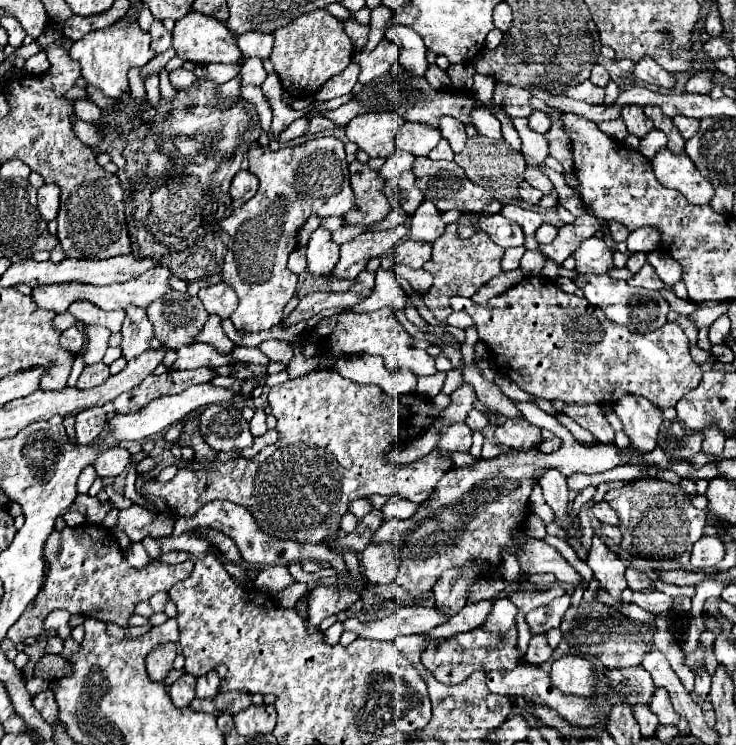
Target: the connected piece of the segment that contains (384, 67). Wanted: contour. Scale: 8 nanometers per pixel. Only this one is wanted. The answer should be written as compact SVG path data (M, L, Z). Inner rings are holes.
M384 38L374 52L356 52L352 60L358 62L362 68L358 82L366 84L366 82L374 80L376 76L386 74L390 70L390 66L394 62L398 62L398 46L394 46L394 42Z

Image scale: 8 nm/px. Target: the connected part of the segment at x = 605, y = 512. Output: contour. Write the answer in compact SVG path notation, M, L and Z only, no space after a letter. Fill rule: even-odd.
M600 502L600 504L596 504L596 506L592 508L592 514L594 514L600 522L604 522L604 524L618 526L618 516L616 516L616 512L608 506L608 502Z

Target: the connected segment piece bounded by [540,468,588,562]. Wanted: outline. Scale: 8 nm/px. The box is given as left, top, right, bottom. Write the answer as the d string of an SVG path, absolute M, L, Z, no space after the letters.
M544 470L542 478L540 478L540 486L542 486L542 492L544 492L544 500L546 504L554 510L554 522L564 528L570 536L568 544L574 548L576 556L580 560L586 562L588 558L588 550L582 548L580 544L580 538L582 538L582 532L580 532L580 522L574 522L570 518L570 500L568 500L568 486L566 486L566 478L558 472L558 470Z

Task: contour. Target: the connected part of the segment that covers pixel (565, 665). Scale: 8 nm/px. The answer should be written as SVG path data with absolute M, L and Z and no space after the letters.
M562 656L552 662L550 670L552 684L564 694L590 696L596 692L596 670L588 658L582 656Z

